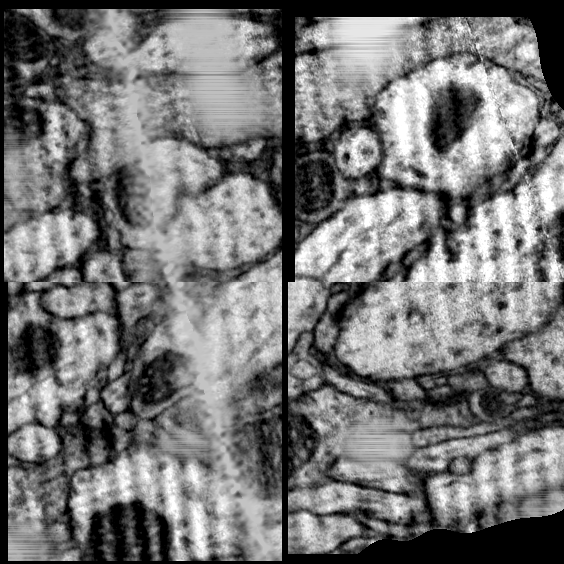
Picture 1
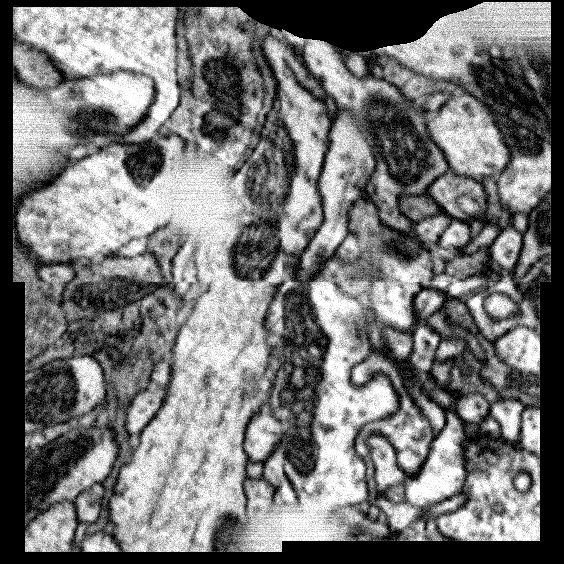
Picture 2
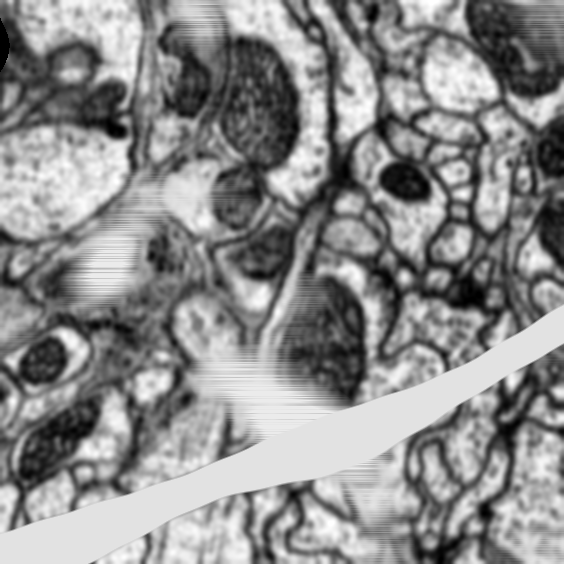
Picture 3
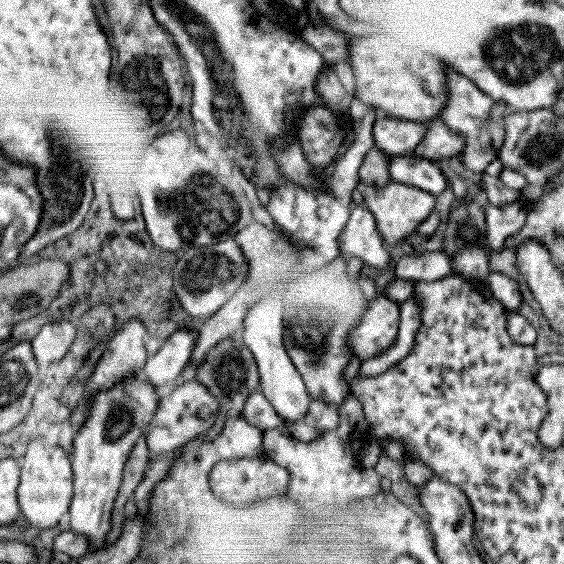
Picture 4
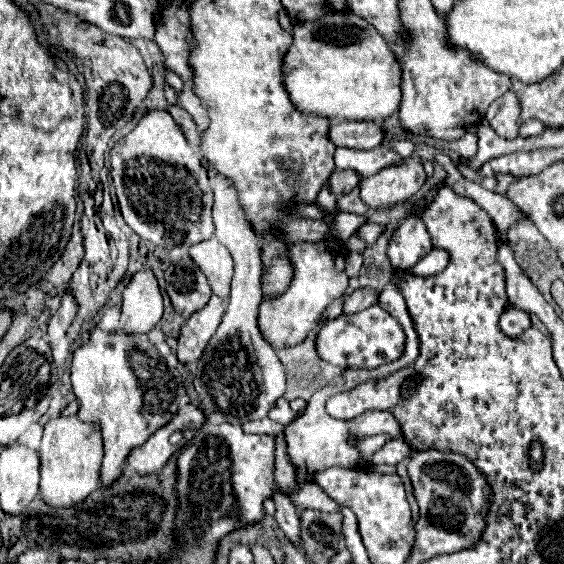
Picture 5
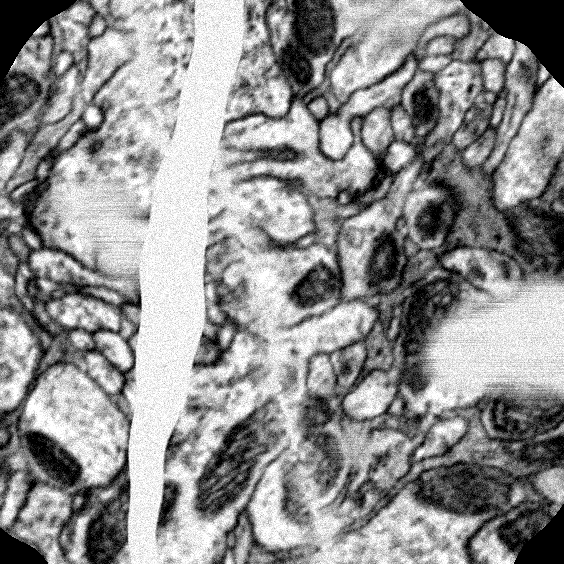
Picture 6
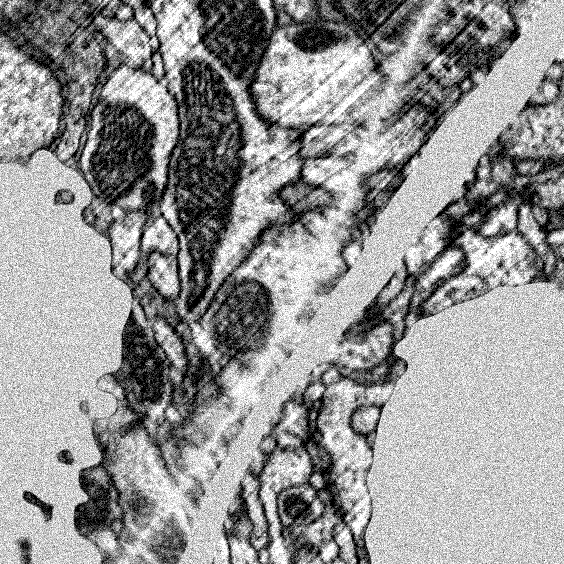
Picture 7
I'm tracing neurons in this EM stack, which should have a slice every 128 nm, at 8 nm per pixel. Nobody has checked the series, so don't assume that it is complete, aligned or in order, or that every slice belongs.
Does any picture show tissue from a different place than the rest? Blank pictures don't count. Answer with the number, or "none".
1

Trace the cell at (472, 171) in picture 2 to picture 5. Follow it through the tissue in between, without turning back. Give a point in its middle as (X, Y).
(340, 67)

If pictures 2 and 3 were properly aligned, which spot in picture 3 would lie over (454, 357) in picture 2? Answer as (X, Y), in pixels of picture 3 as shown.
(487, 327)

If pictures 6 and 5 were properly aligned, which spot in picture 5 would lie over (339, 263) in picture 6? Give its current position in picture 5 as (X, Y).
(261, 351)

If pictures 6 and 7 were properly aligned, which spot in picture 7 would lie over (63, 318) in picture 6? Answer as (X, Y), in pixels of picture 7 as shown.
(412, 135)

